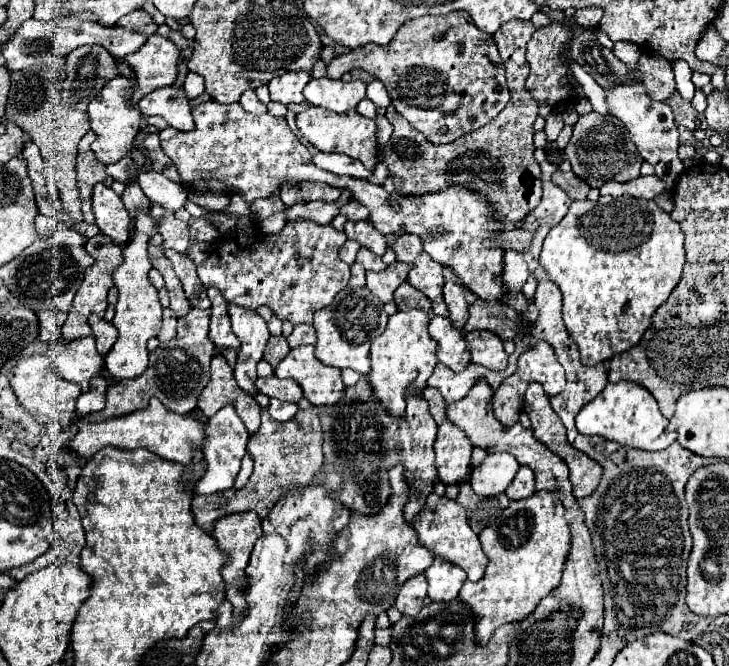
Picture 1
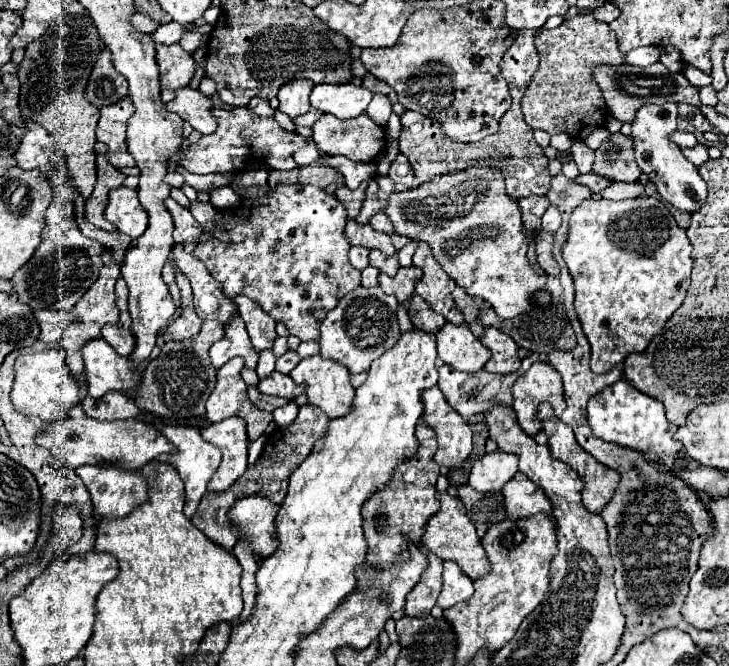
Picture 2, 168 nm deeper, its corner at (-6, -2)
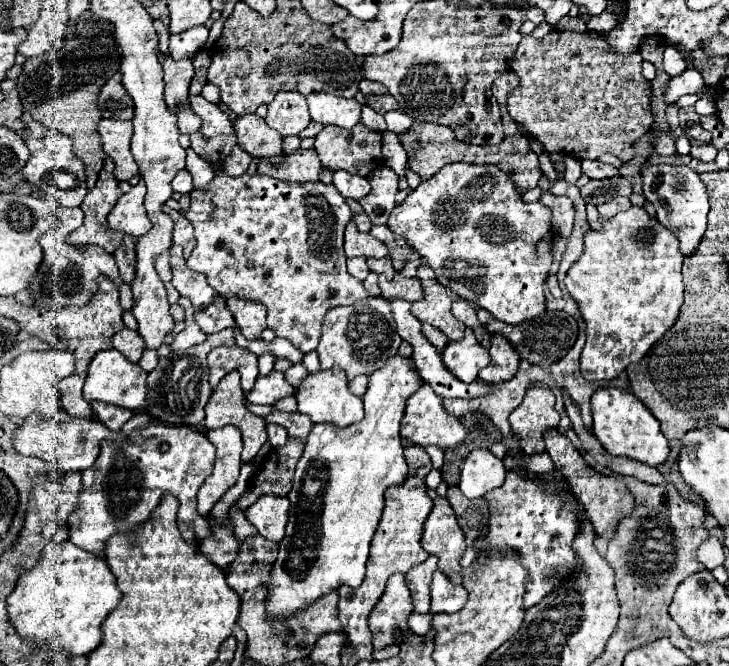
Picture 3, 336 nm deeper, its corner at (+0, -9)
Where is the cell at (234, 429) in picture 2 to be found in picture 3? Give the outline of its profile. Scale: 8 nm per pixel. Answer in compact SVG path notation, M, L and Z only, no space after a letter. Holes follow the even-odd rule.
M221 426L207 432L207 440L217 448L213 474L205 480L197 494L197 510L207 516L215 502L237 482L241 466L241 432L235 426Z

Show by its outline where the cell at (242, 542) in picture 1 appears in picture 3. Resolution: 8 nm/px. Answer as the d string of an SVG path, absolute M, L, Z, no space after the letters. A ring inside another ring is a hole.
M261 496L253 506L245 510L247 520L257 528L257 532L271 540L281 542L285 536L285 526L289 518L289 500L279 496Z

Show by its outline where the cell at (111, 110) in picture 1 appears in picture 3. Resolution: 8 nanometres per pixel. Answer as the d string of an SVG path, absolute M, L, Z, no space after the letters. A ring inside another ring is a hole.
M103 118L99 122L97 128L101 142L103 142L103 150L107 156L113 158L115 162L115 170L113 176L117 176L117 180L129 180L135 174L139 174L139 168L129 152L129 142L131 142L131 120L111 120L111 118Z

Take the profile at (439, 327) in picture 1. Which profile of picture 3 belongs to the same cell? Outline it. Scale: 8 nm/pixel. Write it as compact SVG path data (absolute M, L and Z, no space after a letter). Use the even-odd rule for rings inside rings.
M471 328L465 330L463 340L449 342L441 352L441 358L447 370L465 384L471 384L477 378L477 372L491 362L487 350L477 342Z

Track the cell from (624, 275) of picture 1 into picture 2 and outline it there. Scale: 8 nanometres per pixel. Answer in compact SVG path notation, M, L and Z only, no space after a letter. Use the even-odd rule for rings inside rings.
M637 197L637 199L623 199L623 201L609 201L609 199L585 199L571 215L569 221L569 237L567 243L563 245L563 257L565 263L569 267L569 273L575 281L575 311L579 315L579 321L583 325L583 331L591 343L591 371L593 373L607 373L609 369L613 369L617 363L621 363L627 355L631 353L641 353L651 339L665 327L667 319L679 309L679 305L685 299L687 287L689 287L689 275L691 275L691 243L685 235L685 229L681 229L677 225L677 221L673 219L673 215L669 213L669 209L665 207L663 201L651 199L651 197Z

